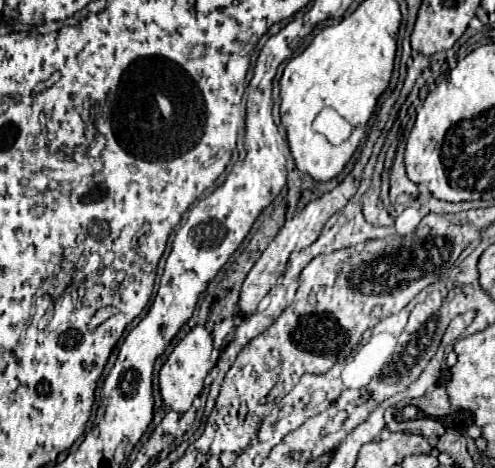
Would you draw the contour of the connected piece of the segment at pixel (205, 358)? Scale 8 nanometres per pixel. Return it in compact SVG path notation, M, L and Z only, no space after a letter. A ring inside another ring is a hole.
M196 325L194 329L190 329L186 333L186 337L174 347L174 351L168 355L168 359L164 361L162 369L160 369L160 393L164 403L174 409L174 411L188 411L194 397L202 391L204 387L204 379L208 375L208 371L212 369L212 361L210 361L210 353L212 353L212 335L208 333L208 329L204 325Z

